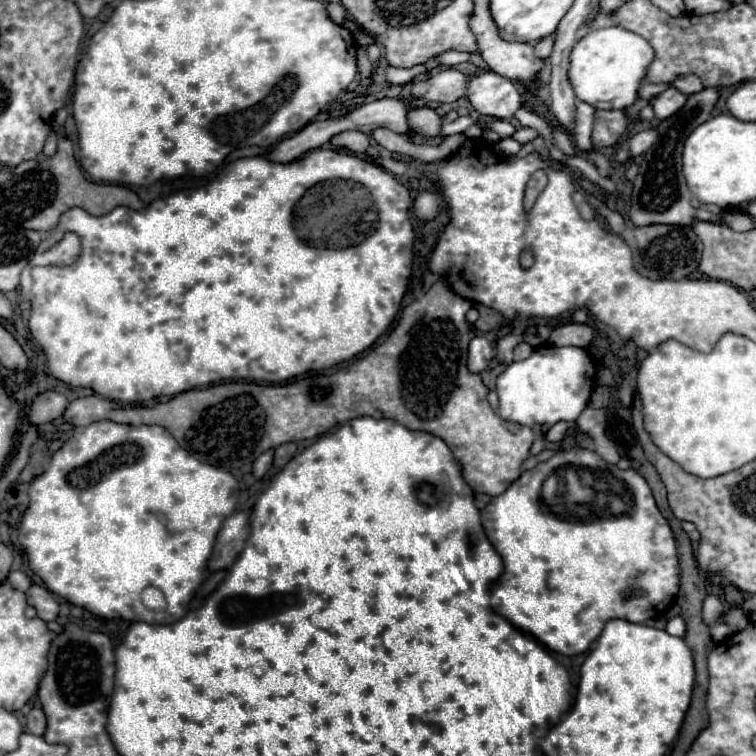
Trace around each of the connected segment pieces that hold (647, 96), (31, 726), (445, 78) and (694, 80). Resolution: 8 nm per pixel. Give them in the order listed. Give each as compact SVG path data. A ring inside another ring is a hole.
M642 84L638 88L638 98L642 100L652 100L654 96L658 96L660 92L664 92L668 88L668 84Z
M34 706L28 714L26 714L26 730L30 734L36 734L36 736L42 736L46 732L46 718L44 718L44 712L42 708Z
M438 70L436 74L428 76L426 80L414 80L410 94L416 98L422 98L426 102L454 102L464 96L468 86L468 78L454 70Z
M688 74L688 76L680 76L680 78L674 82L674 88L676 88L676 90L680 90L682 94L690 96L690 94L700 92L704 86L702 86L702 82L700 82L700 78L698 78L698 76Z

